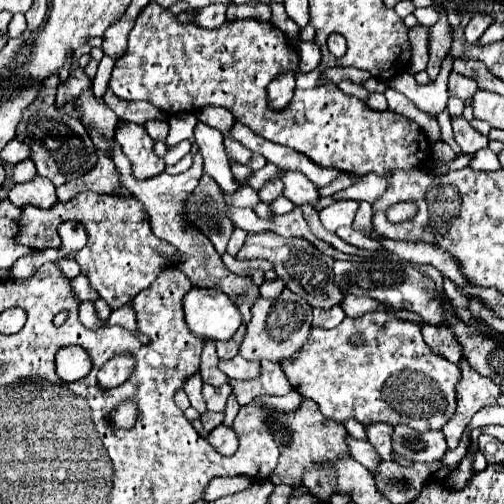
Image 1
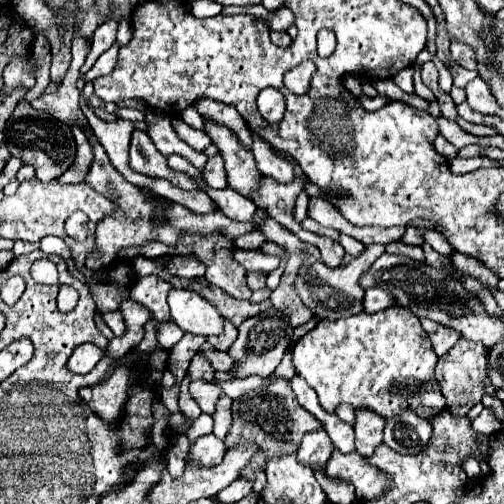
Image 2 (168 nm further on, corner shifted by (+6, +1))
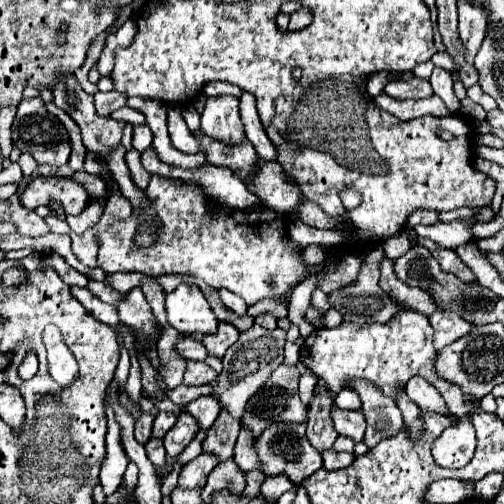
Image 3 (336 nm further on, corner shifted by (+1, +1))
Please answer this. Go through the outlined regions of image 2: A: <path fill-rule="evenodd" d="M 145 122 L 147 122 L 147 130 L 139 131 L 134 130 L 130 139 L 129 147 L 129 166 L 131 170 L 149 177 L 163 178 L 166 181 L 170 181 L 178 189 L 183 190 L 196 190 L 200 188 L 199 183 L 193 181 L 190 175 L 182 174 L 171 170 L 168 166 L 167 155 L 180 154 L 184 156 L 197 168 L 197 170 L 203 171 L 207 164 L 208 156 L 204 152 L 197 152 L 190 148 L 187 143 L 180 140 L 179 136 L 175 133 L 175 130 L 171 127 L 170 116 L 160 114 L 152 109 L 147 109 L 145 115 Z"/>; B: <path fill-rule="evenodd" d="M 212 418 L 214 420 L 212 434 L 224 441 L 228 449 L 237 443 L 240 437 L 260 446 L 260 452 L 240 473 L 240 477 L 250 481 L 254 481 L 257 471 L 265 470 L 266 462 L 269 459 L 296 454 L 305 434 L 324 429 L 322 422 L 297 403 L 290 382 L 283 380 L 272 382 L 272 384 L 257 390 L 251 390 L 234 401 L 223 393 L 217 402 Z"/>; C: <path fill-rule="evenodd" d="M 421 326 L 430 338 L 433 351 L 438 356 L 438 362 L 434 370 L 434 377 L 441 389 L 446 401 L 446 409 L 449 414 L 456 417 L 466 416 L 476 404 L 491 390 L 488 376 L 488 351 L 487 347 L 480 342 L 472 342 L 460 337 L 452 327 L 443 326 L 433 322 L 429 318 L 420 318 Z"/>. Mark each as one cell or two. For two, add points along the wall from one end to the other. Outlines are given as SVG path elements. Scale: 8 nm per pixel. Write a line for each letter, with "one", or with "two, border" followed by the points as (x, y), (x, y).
A: two, border (145, 131), (148, 133), (152, 143), (166, 157)
B: two, border (233, 401), (231, 405), (231, 423), (227, 434), (223, 438), (224, 440)
C: two, border (460, 337), (446, 353), (438, 357)

